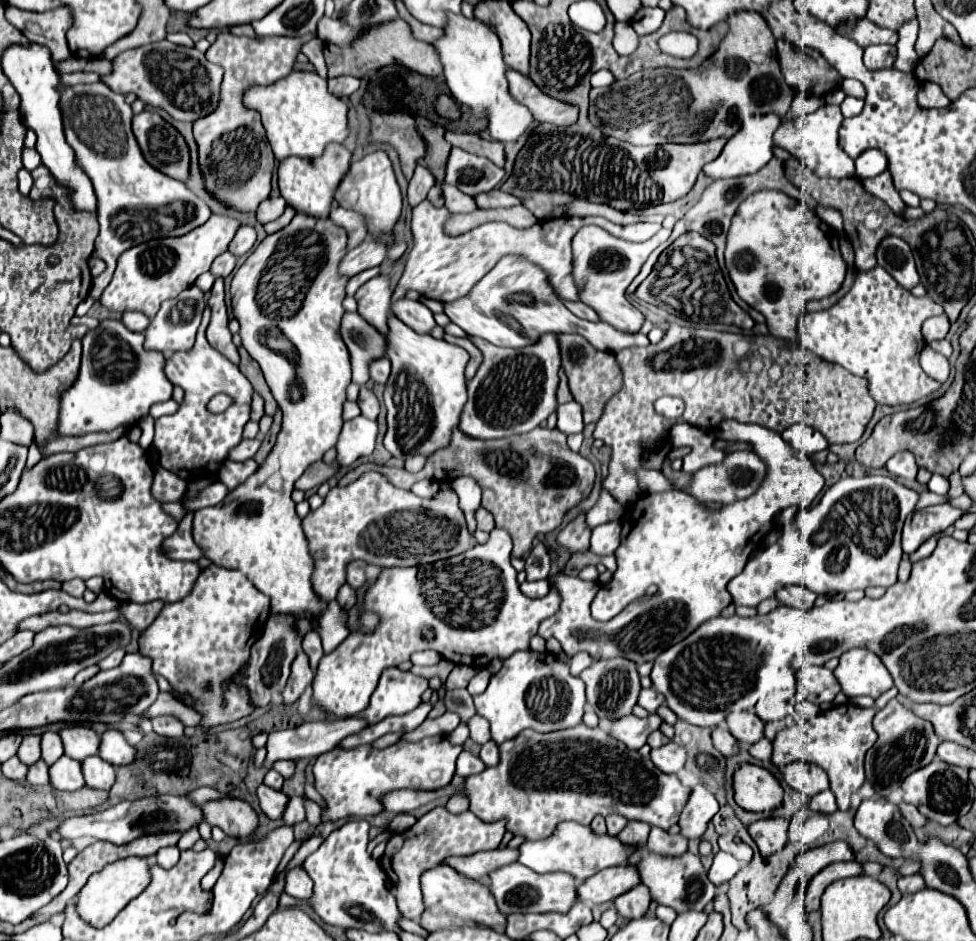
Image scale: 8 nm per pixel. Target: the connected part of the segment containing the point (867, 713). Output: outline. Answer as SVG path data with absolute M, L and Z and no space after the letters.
M846 703L840 707L832 707L828 711L822 711L814 719L806 723L798 723L792 729L782 729L778 731L774 739L772 763L776 767L784 767L794 761L806 761L806 763L818 765L830 777L830 791L836 795L838 809L848 811L852 793L856 793L866 781L864 755L876 743L876 731L872 729L874 713L876 713L874 707L866 709L854 703Z

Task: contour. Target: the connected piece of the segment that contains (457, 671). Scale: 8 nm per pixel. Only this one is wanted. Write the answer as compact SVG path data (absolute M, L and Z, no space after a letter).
M456 665L452 669L452 673L446 679L446 689L458 689L458 687L466 687L470 683L470 679L478 673L476 667L468 667L468 665Z

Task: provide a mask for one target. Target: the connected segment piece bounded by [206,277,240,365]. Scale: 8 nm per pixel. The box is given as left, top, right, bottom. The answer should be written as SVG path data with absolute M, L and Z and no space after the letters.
M218 277L208 299L208 307L212 309L212 321L208 327L208 341L212 347L216 347L220 353L224 353L232 363L240 363L238 349L232 341L232 333L228 329L228 309L224 301L224 277Z

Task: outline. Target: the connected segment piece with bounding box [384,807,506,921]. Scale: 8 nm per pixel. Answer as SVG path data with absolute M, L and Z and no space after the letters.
M436 807L422 815L408 831L394 835L386 845L386 857L390 859L384 869L396 887L396 901L402 917L416 921L424 911L420 893L420 875L424 871L440 865L440 861L450 855L472 855L476 851L498 849L504 833L504 821L482 823L476 815L472 815L472 811L450 813L446 807Z

